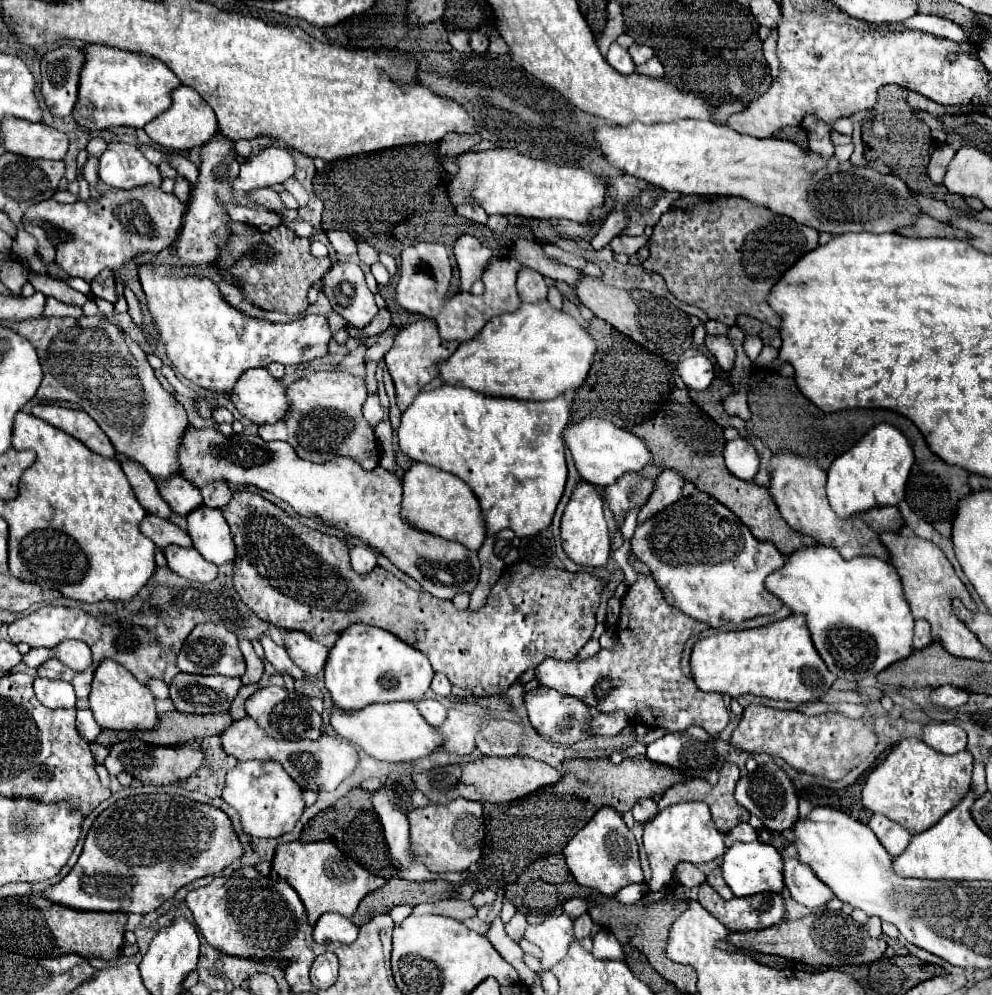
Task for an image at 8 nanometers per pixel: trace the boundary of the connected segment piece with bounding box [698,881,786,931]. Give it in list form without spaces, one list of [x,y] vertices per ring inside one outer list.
[[[706,881],[700,885],[698,901],[728,931],[766,929],[784,919],[784,897],[780,893],[760,893],[744,899],[724,901]]]

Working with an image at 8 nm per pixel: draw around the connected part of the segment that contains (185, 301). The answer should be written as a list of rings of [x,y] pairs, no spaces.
[[[142,263],[138,275],[168,359],[186,379],[204,389],[228,395],[238,377],[248,369],[270,363],[298,365],[328,353],[332,333],[324,315],[270,323],[246,317],[230,307],[218,287],[206,277],[180,275],[178,271],[170,271],[166,263]]]

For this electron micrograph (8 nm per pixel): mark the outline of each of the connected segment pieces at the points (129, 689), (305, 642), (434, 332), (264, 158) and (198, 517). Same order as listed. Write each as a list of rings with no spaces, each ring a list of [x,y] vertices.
[[[100,661],[98,669],[94,671],[92,691],[90,691],[90,709],[94,713],[96,723],[102,729],[116,729],[116,731],[144,731],[152,729],[158,721],[158,713],[154,709],[154,697],[146,685],[134,679],[134,675],[118,665],[116,661]]]
[[[286,631],[284,633],[284,647],[290,655],[290,659],[306,673],[306,675],[318,675],[324,671],[328,647],[318,643],[316,639],[308,637],[302,631]]]
[[[420,319],[412,325],[404,327],[394,337],[394,345],[384,355],[384,361],[386,361],[386,367],[392,375],[392,379],[394,379],[400,411],[410,407],[410,403],[422,391],[422,387],[438,375],[438,363],[448,359],[456,351],[456,347],[458,347],[458,341],[442,341],[442,337],[438,333],[438,325],[432,319]]]
[[[266,147],[256,157],[240,165],[240,179],[232,183],[234,191],[250,191],[258,187],[268,187],[274,183],[284,183],[296,171],[296,161],[288,149]]]
[[[202,505],[202,509],[194,509],[194,513],[186,517],[186,521],[194,547],[204,559],[214,565],[222,565],[234,559],[234,541],[220,509],[210,509]]]

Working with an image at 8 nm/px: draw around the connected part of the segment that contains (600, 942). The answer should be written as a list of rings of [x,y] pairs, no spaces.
[[[598,931],[594,937],[592,937],[592,955],[596,959],[622,959],[624,957],[624,951],[622,951],[622,945],[618,943],[618,939],[608,933],[608,931]]]

